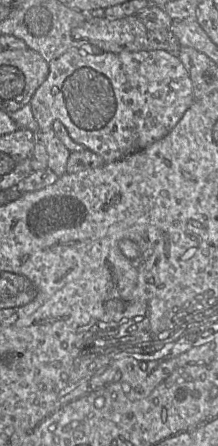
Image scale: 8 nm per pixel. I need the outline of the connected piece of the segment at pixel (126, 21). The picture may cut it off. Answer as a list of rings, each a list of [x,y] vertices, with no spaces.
[[[136,16],[121,19],[89,18],[71,31],[75,40],[85,40],[104,52],[148,50],[148,30]]]

